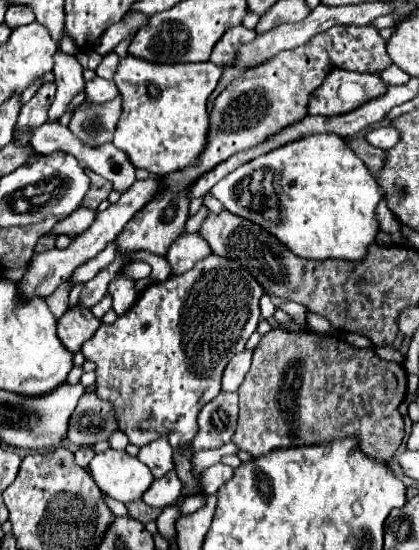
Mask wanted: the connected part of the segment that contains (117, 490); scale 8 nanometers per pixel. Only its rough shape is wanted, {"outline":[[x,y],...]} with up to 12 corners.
{"outline":[[96,453],[88,471],[106,495],[140,499],[154,481],[138,457]]}

